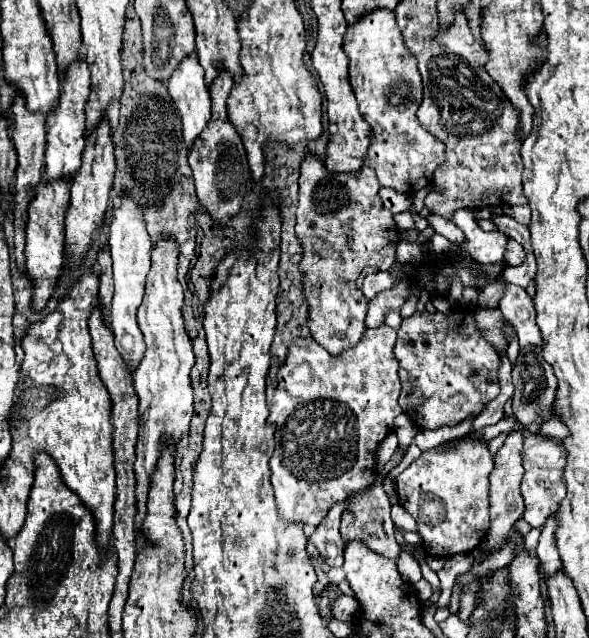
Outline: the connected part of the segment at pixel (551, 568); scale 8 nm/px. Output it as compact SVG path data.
M553 514L553 516L549 516L549 520L543 526L541 538L539 538L539 546L537 546L537 556L539 556L541 568L543 568L545 580L555 576L561 570L561 560L559 560L557 548L555 548L557 528L559 528L559 522L557 522L557 516Z

